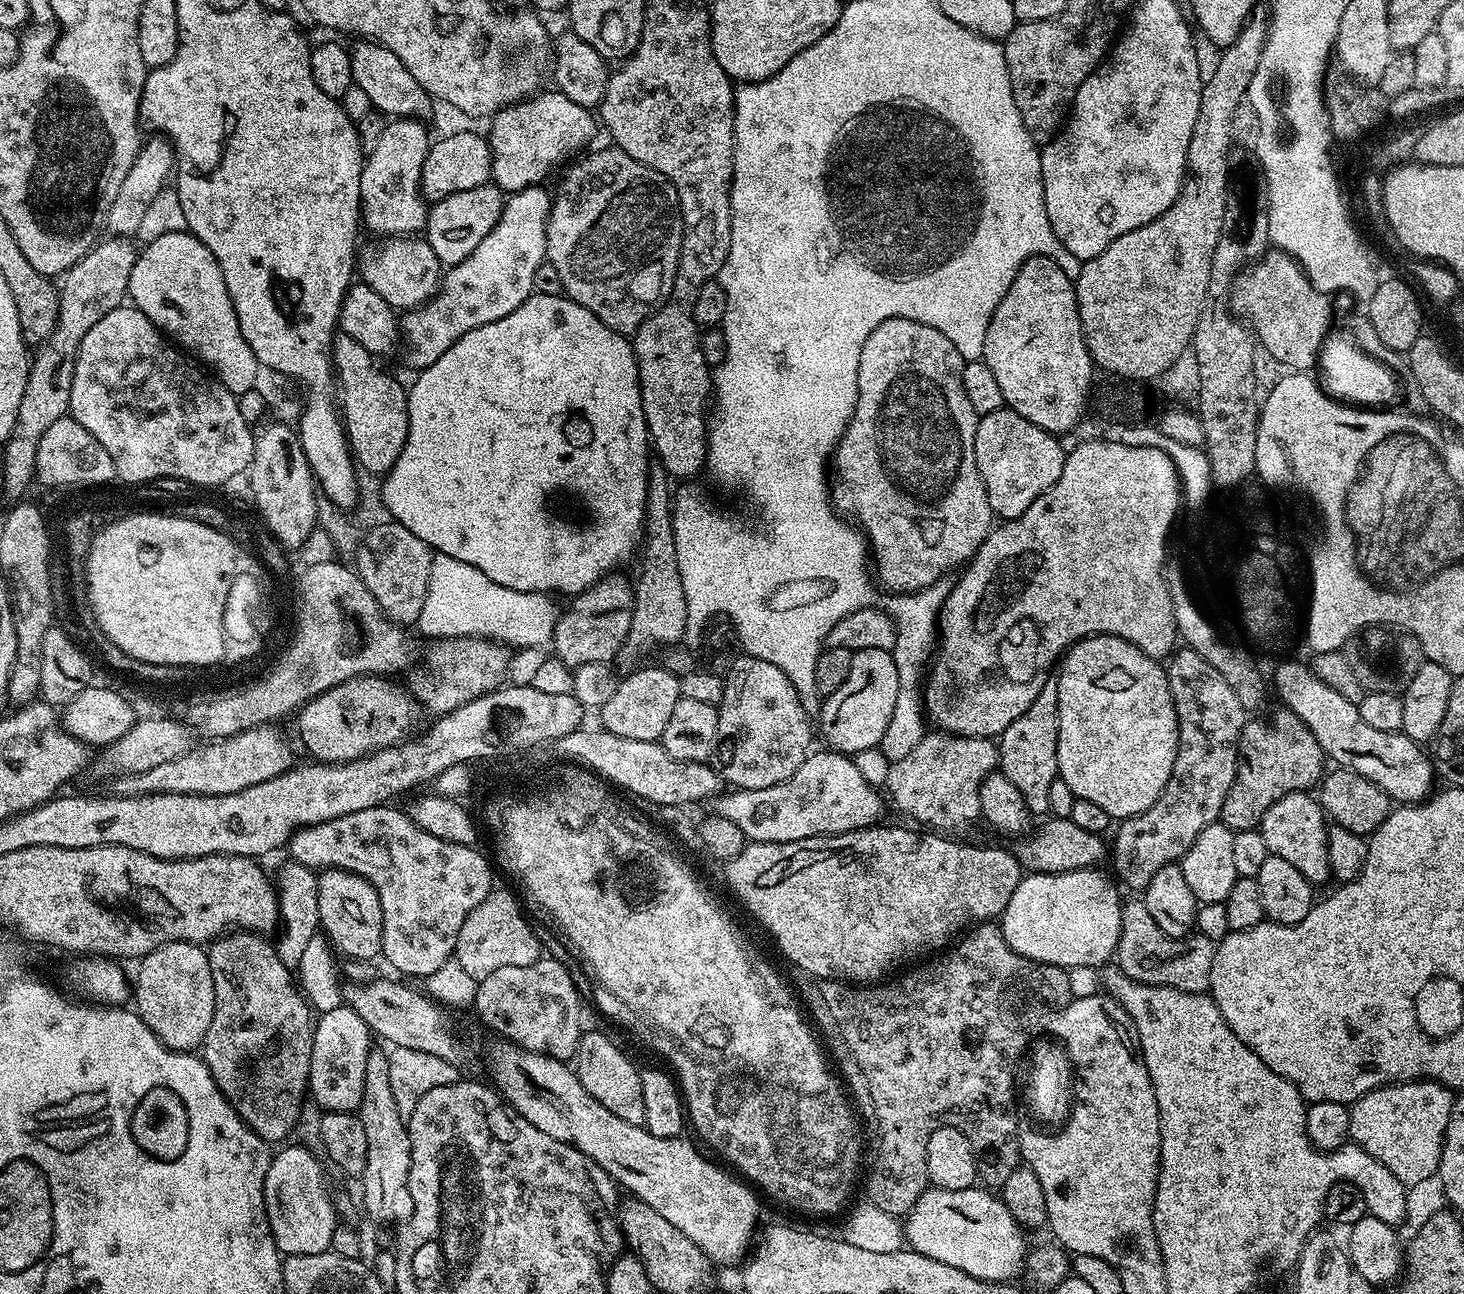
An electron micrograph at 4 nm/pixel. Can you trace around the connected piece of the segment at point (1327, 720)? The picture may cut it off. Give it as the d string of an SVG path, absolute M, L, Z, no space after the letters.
M1288 660L1285 664L1280 664L1276 668L1276 688L1274 684L1274 692L1280 695L1280 700L1285 709L1287 711L1292 712L1297 716L1300 721L1312 731L1314 734L1314 738L1318 738L1318 742L1322 746L1322 750L1324 751L1325 757L1331 758L1332 756L1336 759L1335 763L1342 768L1349 768L1350 770L1354 770L1358 774L1362 774L1366 778L1370 778L1370 782L1374 782L1374 786L1378 786L1383 790L1387 796L1392 797L1393 801L1399 802L1400 804L1419 804L1428 799L1430 793L1433 791L1432 788L1432 776L1434 777L1434 764L1430 759L1429 753L1428 756L1423 752L1421 745L1417 743L1417 741L1411 740L1409 736L1405 736L1403 732L1387 732L1386 730L1374 730L1370 725L1366 722L1362 722L1362 714L1358 714L1358 710L1356 709L1356 705L1351 704L1346 698L1342 698L1342 694L1338 694L1338 690L1334 690L1332 687L1322 680L1320 676L1313 670L1311 667L1308 668L1304 664L1299 664L1296 660Z

